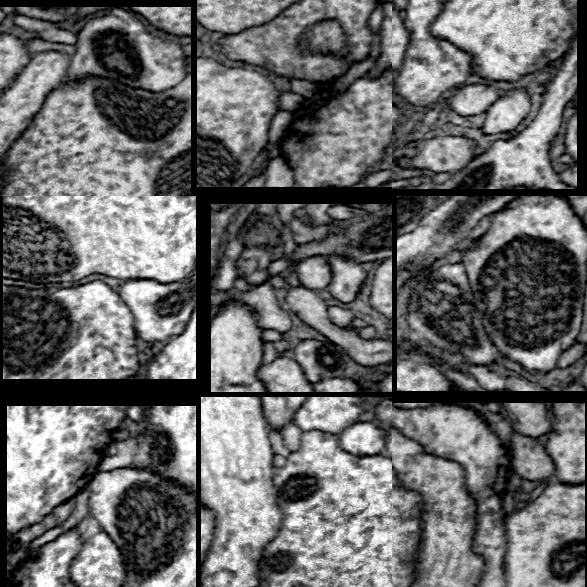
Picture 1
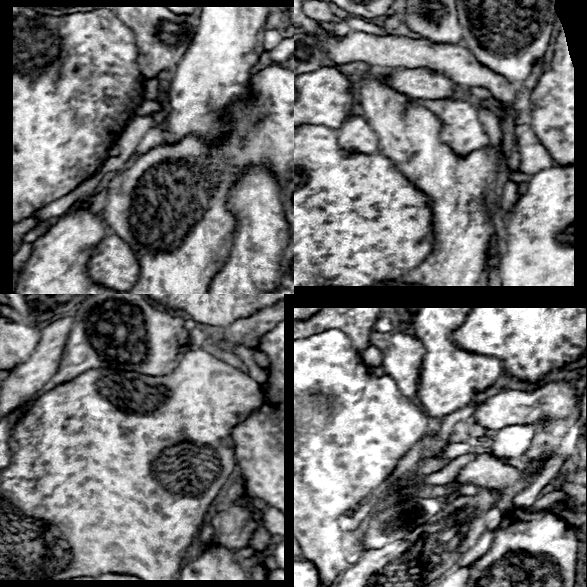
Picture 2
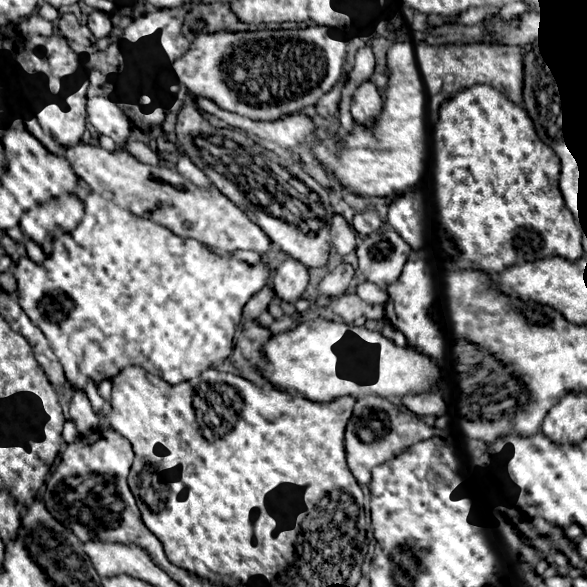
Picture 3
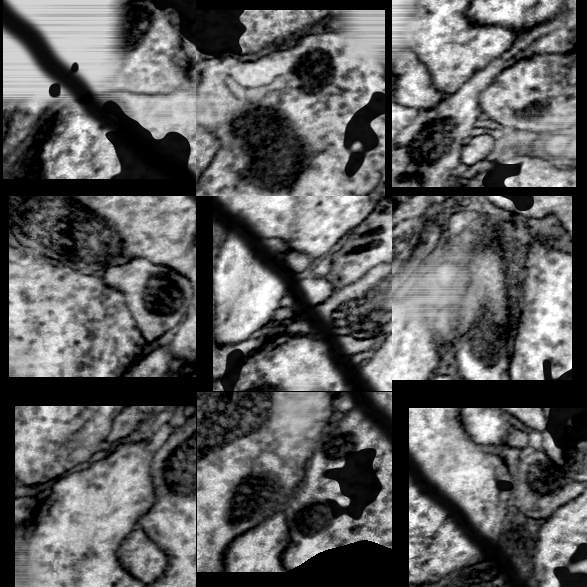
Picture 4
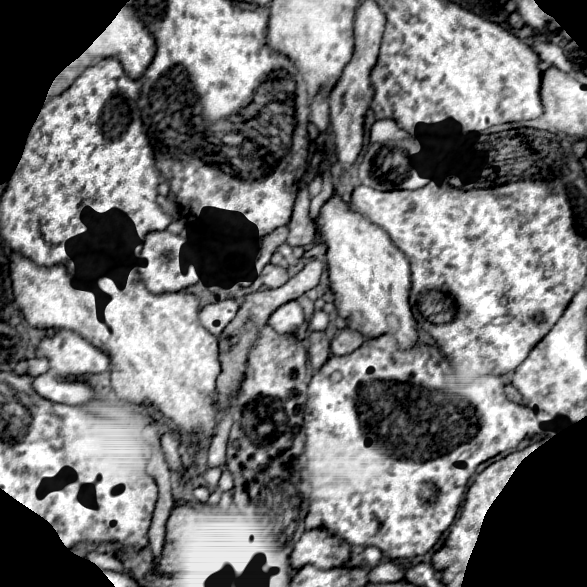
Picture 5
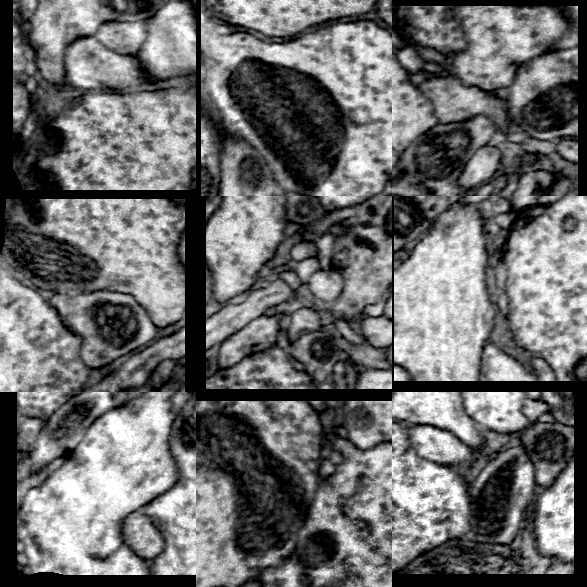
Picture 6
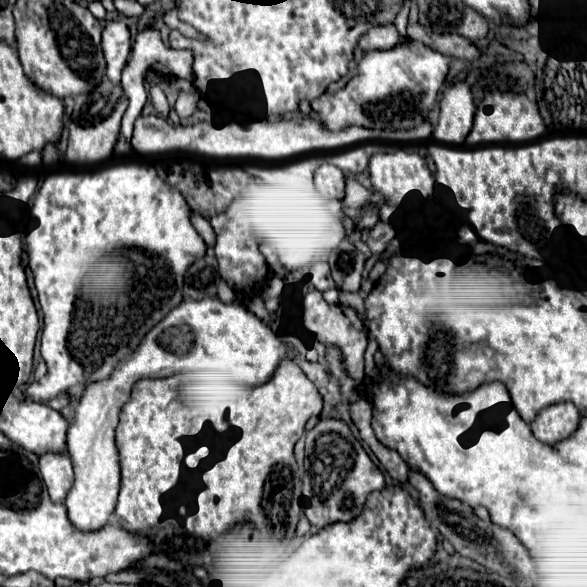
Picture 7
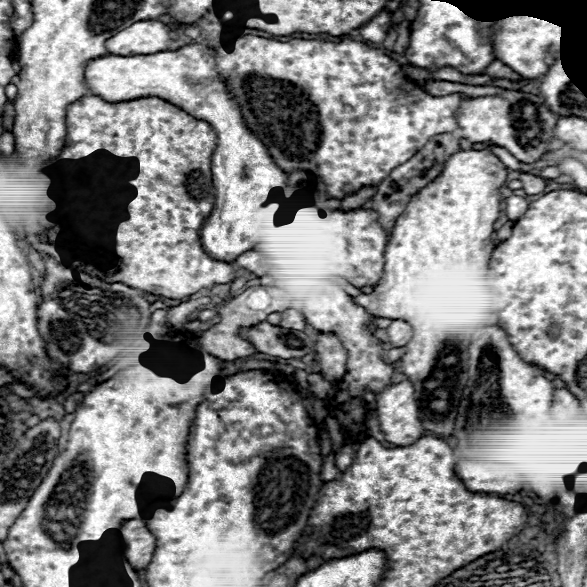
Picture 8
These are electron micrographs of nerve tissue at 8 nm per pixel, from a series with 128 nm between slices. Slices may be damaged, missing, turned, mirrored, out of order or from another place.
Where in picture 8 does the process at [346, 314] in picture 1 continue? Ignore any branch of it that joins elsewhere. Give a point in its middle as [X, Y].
[400, 332]

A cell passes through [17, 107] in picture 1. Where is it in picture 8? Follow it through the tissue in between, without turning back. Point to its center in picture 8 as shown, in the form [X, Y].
[144, 37]

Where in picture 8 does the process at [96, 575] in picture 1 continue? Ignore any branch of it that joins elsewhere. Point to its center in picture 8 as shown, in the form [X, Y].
[138, 544]

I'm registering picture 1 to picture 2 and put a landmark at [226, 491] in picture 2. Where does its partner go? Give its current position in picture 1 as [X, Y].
[251, 213]

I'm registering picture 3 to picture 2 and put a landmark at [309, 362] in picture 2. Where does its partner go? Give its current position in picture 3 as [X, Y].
[65, 326]

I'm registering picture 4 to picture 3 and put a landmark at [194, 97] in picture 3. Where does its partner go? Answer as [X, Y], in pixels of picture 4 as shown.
[483, 218]

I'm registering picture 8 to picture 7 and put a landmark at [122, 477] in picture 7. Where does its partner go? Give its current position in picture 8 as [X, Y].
[115, 107]

